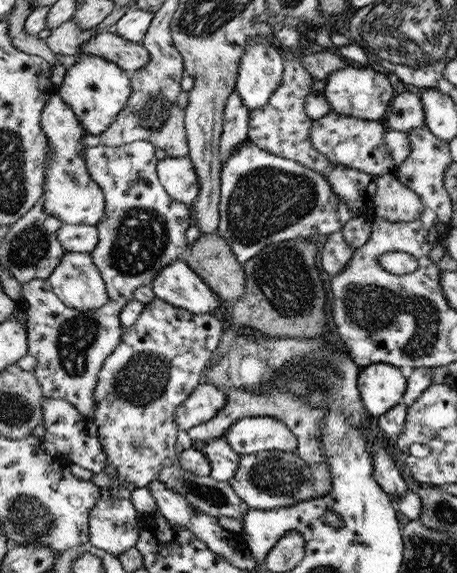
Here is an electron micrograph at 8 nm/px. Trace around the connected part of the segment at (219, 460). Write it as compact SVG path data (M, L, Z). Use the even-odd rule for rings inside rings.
M224 437L212 439L210 442L193 445L193 449L200 451L211 464L210 477L227 482L231 477L235 477L237 469L240 468L241 455L233 451Z

